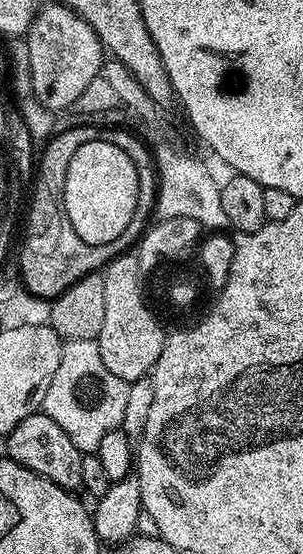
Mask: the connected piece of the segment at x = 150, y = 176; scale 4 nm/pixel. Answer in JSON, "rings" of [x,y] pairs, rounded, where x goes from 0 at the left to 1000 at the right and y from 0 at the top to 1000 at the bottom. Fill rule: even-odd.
{"rings":[[[429,236],[396,238],[383,245],[383,256],[396,269],[409,269],[409,276],[422,276],[436,298],[449,298],[455,368],[442,397],[429,401],[422,413],[409,413],[409,421],[383,437],[347,442],[290,442],[238,410],[178,410],[178,417],[165,417],[165,403],[112,403],[112,417],[79,417],[99,430],[99,439],[66,439],[59,460],[59,489],[73,495],[69,516],[106,531],[172,543],[198,529],[251,514],[251,507],[333,491],[380,460],[426,455],[479,419],[488,408],[485,397],[512,379],[512,354],[521,343],[525,321],[512,307],[512,287],[498,267],[485,262],[479,265]],[[165,424],[191,424],[191,439],[165,439]],[[165,446],[191,446],[191,475],[165,475]]]}

